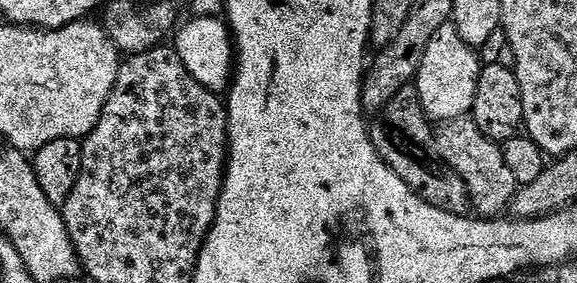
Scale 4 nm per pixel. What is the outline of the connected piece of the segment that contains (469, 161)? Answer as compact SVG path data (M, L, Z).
M457 120L454 122L443 123L439 127L440 130L436 134L436 146L440 149L439 157L446 163L447 169L455 170L456 175L468 186L468 192L471 201L474 203L481 215L484 216L500 216L503 210L507 211L511 207L512 200L516 196L518 183L512 167L508 164L505 151L502 149L501 143L494 142L483 134L476 127L475 121L472 120Z

